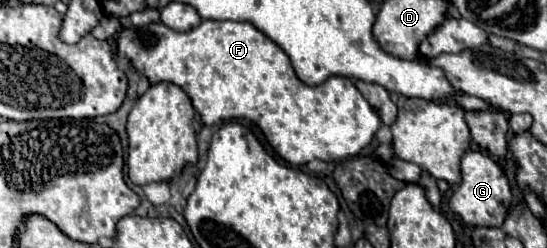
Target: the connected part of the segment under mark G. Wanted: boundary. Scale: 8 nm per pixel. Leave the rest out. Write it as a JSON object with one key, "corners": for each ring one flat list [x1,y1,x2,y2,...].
{"corners":[[467,151,461,157,461,175,463,181,449,197,451,211,457,213,467,225,473,227,501,227,507,217,509,205,513,201,509,179,501,171,501,167,481,151]]}

